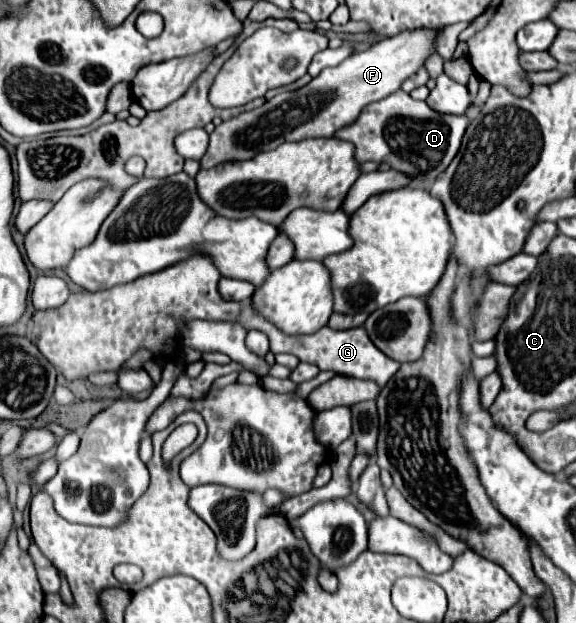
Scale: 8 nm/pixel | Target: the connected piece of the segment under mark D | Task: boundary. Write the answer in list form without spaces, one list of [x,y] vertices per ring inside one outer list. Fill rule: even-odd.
[[[395,90],[391,96],[367,104],[359,118],[343,126],[335,136],[339,140],[347,140],[355,144],[355,158],[359,164],[363,162],[387,162],[391,168],[409,174],[415,182],[413,188],[429,190],[433,180],[449,166],[455,158],[465,128],[469,124],[469,116],[451,116],[431,110],[425,102],[413,100],[407,92]]]

